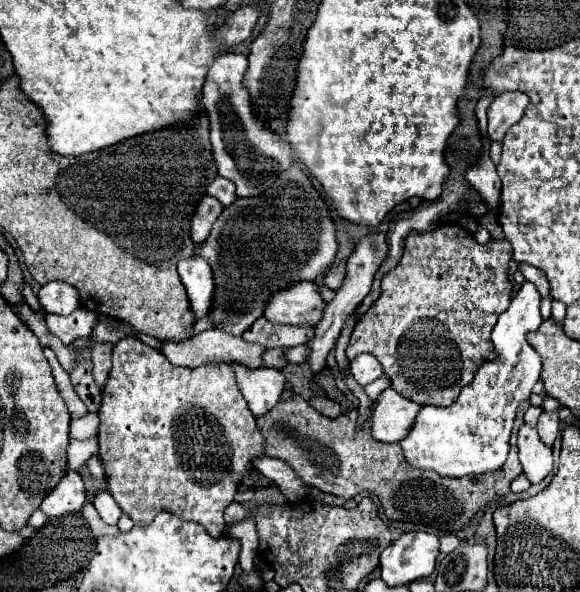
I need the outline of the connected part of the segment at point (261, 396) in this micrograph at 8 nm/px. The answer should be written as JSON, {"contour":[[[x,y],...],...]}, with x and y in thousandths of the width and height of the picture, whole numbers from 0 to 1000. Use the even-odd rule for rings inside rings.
{"contour":[[[398,617],[398,620],[409,633],[412,657],[426,674],[433,698],[440,704],[464,698],[488,664],[491,654],[488,630],[481,623],[464,623],[464,620],[450,620],[436,627],[419,623],[419,617]]]}

